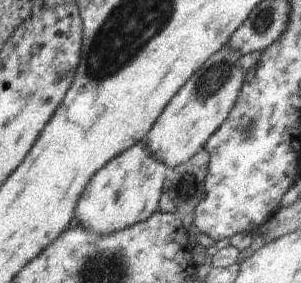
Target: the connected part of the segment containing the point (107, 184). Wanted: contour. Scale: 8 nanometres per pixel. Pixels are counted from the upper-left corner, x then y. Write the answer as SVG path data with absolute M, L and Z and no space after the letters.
M144 142L137 143L111 159L91 177L84 193L77 201L74 223L105 236L147 220L159 211L164 180L169 177L166 164L156 161L147 151Z

